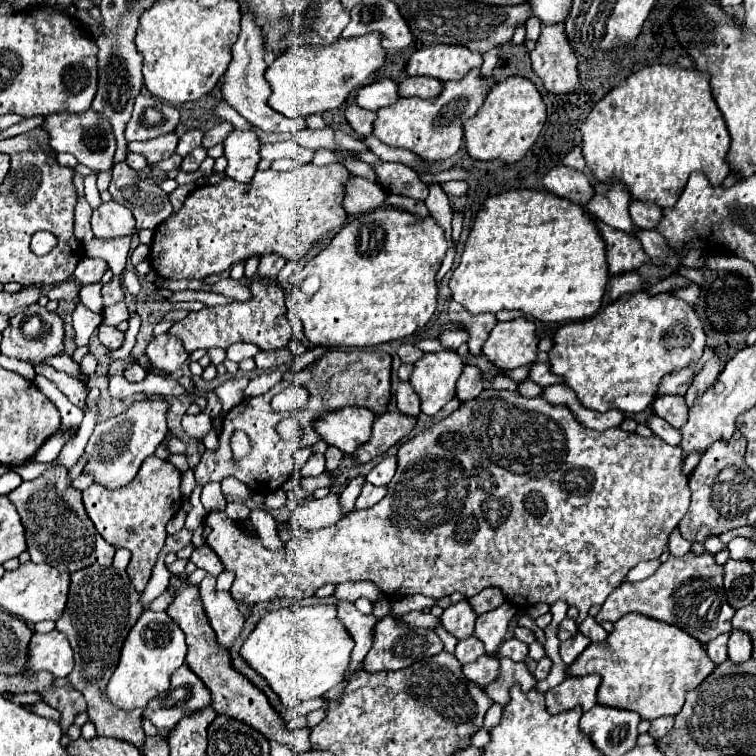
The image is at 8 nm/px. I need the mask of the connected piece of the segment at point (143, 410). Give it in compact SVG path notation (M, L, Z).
M142 400L130 406L120 416L102 420L84 450L86 464L82 468L82 474L88 474L94 478L94 482L108 486L108 490L118 490L120 486L126 486L132 482L132 478L138 474L142 462L156 452L160 442L164 440L168 426L166 426L166 412L168 406L164 400Z

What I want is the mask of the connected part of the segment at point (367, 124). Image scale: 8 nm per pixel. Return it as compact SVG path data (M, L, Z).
M350 102L344 110L346 120L350 122L350 126L360 134L360 136L368 136L372 134L372 122L376 118L376 112L370 110L362 110L358 106L354 106L354 102Z

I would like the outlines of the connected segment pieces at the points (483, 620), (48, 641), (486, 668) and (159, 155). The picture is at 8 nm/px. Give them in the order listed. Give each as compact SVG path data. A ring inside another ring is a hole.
M506 602L502 606L498 606L498 608L494 608L494 610L478 616L474 634L476 634L476 638L482 640L486 654L496 652L498 644L504 640L504 634L508 630L508 622L510 622L510 618L514 614L516 614L514 606Z
M52 630L48 634L32 634L30 656L26 660L24 672L30 676L40 674L42 670L54 676L68 676L72 670L72 648L66 634Z
M480 656L476 662L464 664L462 672L474 684L486 686L488 682L492 682L498 676L498 666L500 666L498 658L494 658L494 656Z
M162 134L162 138L154 138L150 142L128 142L128 152L140 152L148 158L148 164L170 158L176 150L178 134Z

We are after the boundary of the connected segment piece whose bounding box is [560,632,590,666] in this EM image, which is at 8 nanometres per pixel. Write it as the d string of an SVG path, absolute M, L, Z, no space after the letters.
M576 632L572 638L560 642L560 658L564 660L566 666L570 666L570 664L582 654L582 650L584 650L588 644L590 644L590 640L588 640L586 636L582 636L580 632Z

